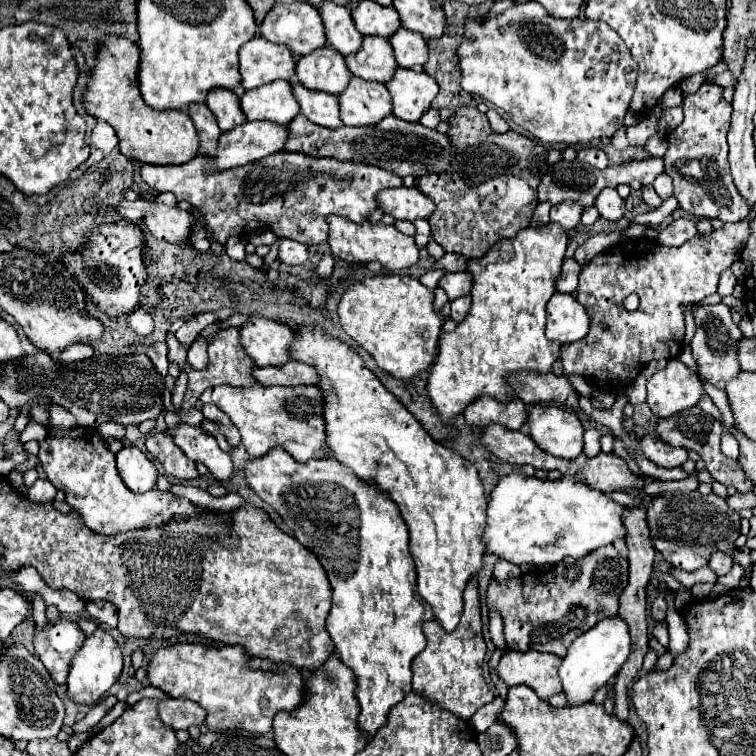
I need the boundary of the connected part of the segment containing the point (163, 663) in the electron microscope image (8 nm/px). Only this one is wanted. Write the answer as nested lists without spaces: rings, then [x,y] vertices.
[[[175,643],[171,647],[163,647],[157,649],[149,661],[147,667],[147,675],[151,685],[167,691],[171,697],[175,699],[193,699],[197,701],[201,707],[207,709],[207,727],[211,731],[233,731],[233,729],[245,729],[257,735],[267,735],[271,731],[271,721],[273,715],[279,711],[295,711],[307,697],[307,689],[305,689],[305,677],[301,673],[299,667],[291,667],[289,663],[283,665],[275,665],[275,669],[271,671],[259,671],[259,669],[251,669],[247,667],[249,663],[249,655],[247,651],[243,651],[243,647],[203,647],[203,645],[195,645],[195,643]]]

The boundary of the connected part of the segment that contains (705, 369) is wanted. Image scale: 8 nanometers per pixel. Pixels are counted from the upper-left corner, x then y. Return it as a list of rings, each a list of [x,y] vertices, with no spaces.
[[[723,303],[719,305],[705,305],[699,309],[693,309],[695,315],[695,323],[697,323],[697,331],[695,337],[691,341],[691,349],[693,349],[693,357],[697,361],[697,369],[699,375],[705,383],[725,391],[725,385],[741,373],[739,367],[739,359],[737,359],[737,347],[739,347],[739,339],[743,339],[741,329],[733,323],[731,319],[731,309]]]

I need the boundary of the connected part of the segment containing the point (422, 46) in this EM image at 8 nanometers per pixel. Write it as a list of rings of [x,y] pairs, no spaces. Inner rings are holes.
[[[399,27],[397,33],[391,35],[389,43],[393,45],[399,67],[411,69],[413,65],[427,63],[429,51],[427,51],[427,41],[423,39],[423,35],[415,33],[415,31],[407,31],[405,27]]]

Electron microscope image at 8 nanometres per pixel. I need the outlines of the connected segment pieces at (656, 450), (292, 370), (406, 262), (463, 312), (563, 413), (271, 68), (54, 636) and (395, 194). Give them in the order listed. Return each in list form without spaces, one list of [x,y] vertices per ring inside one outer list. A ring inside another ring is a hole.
[[[645,435],[641,447],[643,453],[661,467],[679,467],[689,459],[689,451],[685,447],[671,447],[655,435]]]
[[[289,361],[281,367],[263,367],[253,371],[255,379],[259,385],[285,385],[285,387],[297,387],[297,385],[315,385],[319,381],[319,371],[315,367],[299,363],[299,361]]]
[[[329,215],[327,217],[329,223],[329,245],[333,251],[333,257],[343,259],[345,263],[371,263],[371,261],[379,261],[385,269],[399,273],[407,267],[413,267],[419,263],[419,249],[415,245],[415,239],[409,235],[403,235],[401,231],[397,231],[393,225],[383,225],[383,223],[351,223],[349,219],[337,217],[337,215]]]
[[[463,295],[463,297],[459,297],[459,299],[455,299],[453,303],[451,303],[451,319],[453,321],[463,321],[465,317],[467,317],[467,311],[471,309],[471,297],[469,295]]]
[[[533,405],[529,409],[529,435],[555,457],[575,459],[583,453],[583,425],[573,411],[555,405]]]
[[[255,37],[239,51],[239,73],[243,89],[253,89],[277,79],[295,77],[295,59],[289,47]]]
[[[59,619],[49,623],[45,631],[35,631],[35,653],[55,679],[55,683],[65,683],[67,671],[75,651],[83,645],[85,633],[71,619]]]
[[[411,187],[383,189],[379,193],[379,207],[387,215],[393,215],[395,219],[403,219],[403,221],[429,219],[435,209],[435,205],[431,203],[431,199],[427,199],[427,195]]]

